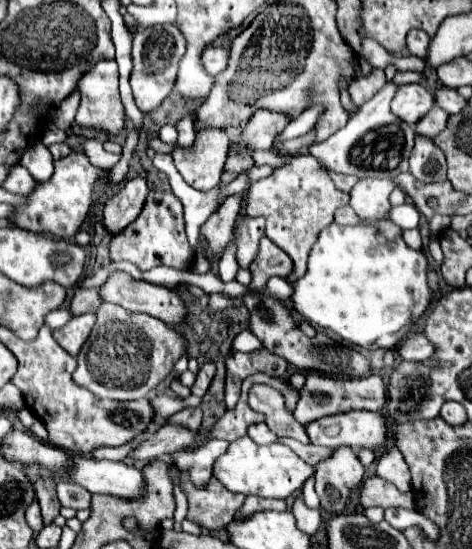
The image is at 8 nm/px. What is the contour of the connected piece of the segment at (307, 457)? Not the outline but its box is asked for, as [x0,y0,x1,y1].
[278,438,334,466]

